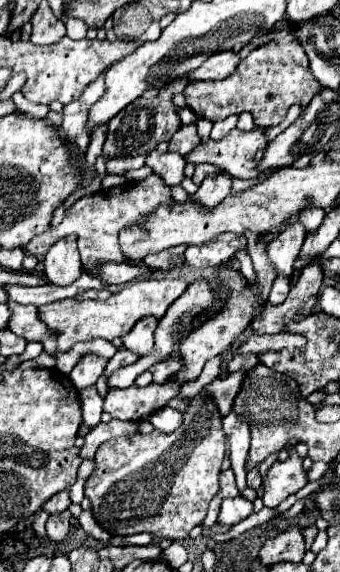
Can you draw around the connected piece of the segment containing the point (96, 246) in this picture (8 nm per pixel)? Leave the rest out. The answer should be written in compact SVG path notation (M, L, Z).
M151 175L143 181L129 181L123 187L101 189L89 197L77 199L65 211L65 217L57 227L51 225L45 233L33 237L33 241L29 241L29 245L25 249L27 249L27 253L31 253L35 257L43 257L57 239L61 239L65 235L77 235L81 263L85 269L95 271L103 263L109 263L109 261L125 263L125 255L119 249L119 231L129 225L141 225L161 205L169 207L169 205L175 205L175 201L171 197L171 189L167 189L167 185L157 175Z

